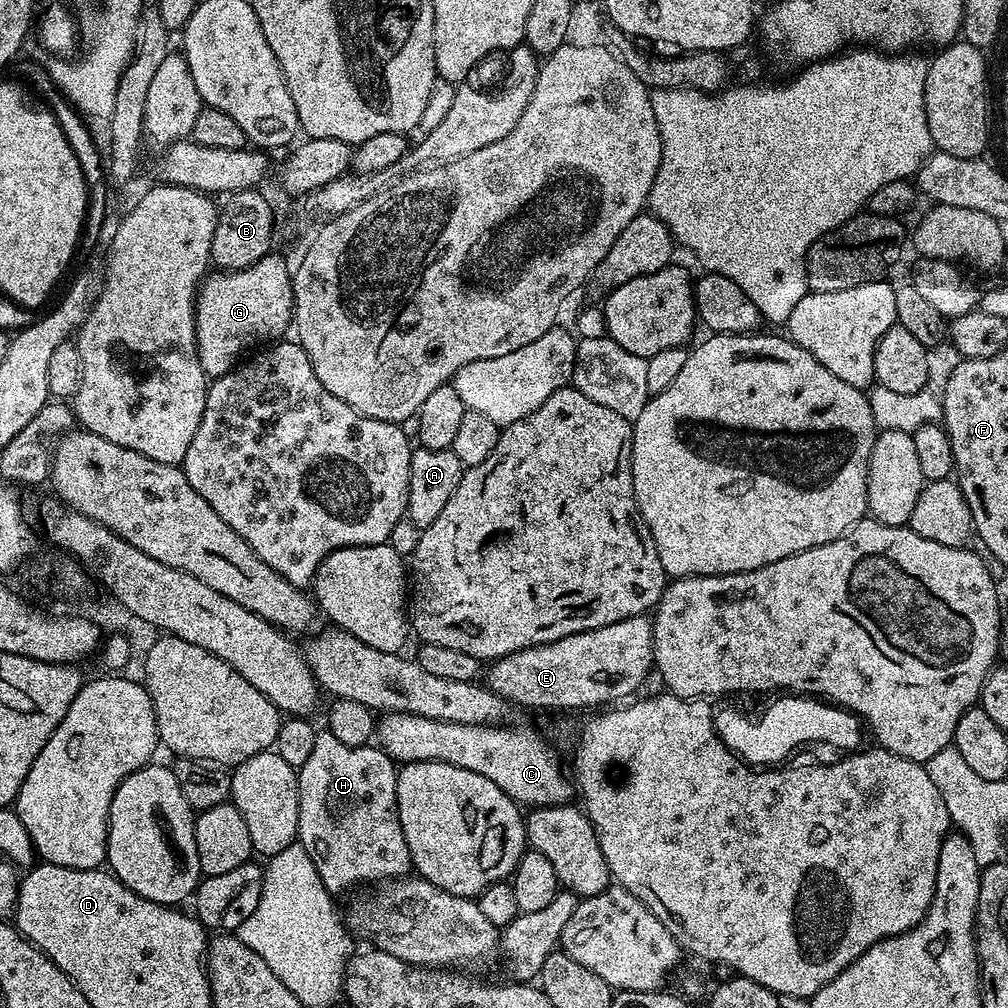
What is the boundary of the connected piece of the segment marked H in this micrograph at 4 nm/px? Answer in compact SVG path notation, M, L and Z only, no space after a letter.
M326 730L317 731L316 737L314 738L314 750L310 753L310 758L306 759L306 762L298 770L298 779L300 781L300 809L298 810L298 830L296 831L298 837L298 843L306 850L306 854L310 854L310 858L314 862L314 866L318 870L318 874L322 878L322 882L326 886L326 890L333 894L339 894L339 892L344 892L347 888L352 888L355 884L368 884L364 886L372 886L375 880L380 880L379 882L391 882L404 877L407 877L409 873L413 871L412 859L410 858L410 846L406 846L406 834L402 834L402 822L398 818L398 802L396 801L396 773L398 771L397 765L394 763L391 756L384 751L383 748L379 746L365 746L362 748L355 748L354 746L345 746L343 742L338 742L338 738L334 738L334 734L330 734Z

